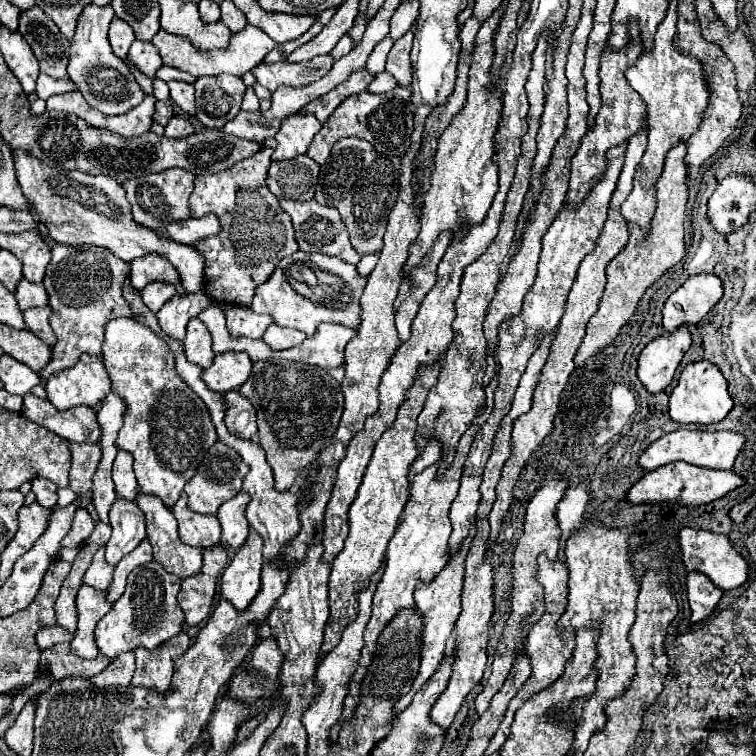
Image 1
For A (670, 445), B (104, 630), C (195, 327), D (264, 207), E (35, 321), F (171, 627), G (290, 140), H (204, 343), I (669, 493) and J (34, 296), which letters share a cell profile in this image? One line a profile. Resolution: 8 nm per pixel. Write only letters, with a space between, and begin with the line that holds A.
A
B F
C H
D
E
G
I
J

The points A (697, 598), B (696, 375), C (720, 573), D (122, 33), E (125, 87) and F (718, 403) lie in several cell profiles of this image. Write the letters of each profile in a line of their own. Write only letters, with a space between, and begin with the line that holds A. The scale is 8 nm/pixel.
A
B F
C
D
E

